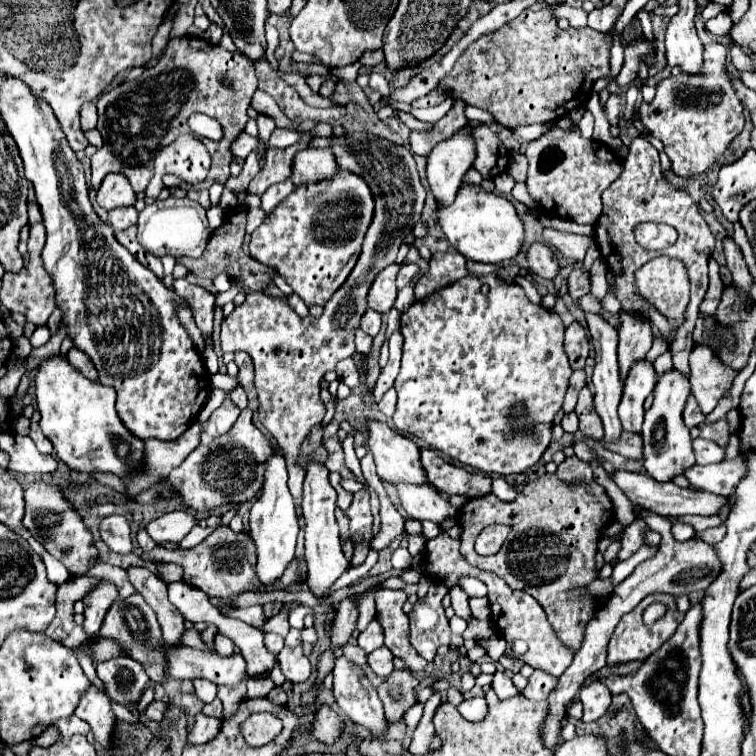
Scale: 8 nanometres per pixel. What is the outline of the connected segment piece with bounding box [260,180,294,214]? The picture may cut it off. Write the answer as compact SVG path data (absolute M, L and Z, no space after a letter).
M284 180L284 182L280 182L280 184L270 186L270 188L262 194L260 208L262 208L266 214L270 214L270 212L278 206L278 202L282 202L290 192L294 192L294 184L290 184L290 180Z

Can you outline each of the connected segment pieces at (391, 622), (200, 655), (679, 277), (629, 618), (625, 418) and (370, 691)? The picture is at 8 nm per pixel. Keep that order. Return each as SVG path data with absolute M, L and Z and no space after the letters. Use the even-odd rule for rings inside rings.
M382 588L382 592L376 592L376 614L380 624L384 626L384 636L386 636L386 648L402 658L406 666L412 672L424 670L426 660L414 652L410 640L408 640L408 616L402 612L402 606L406 602L406 594L402 590L388 590Z
M190 646L182 648L166 648L166 656L170 656L170 676L172 678L206 678L216 686L236 686L246 674L246 660L242 654L234 654L222 658L212 652L194 650Z
M658 256L646 262L640 270L636 270L636 294L646 300L650 306L654 306L662 316L668 318L672 324L672 330L684 324L684 312L690 302L690 278L686 272L686 266L678 258L668 258L668 256Z
M660 592L648 594L630 614L626 614L626 616L620 620L618 628L614 630L614 636L610 638L610 648L608 648L608 664L620 664L620 662L630 662L630 660L640 660L640 662L644 662L646 656L650 656L654 650L658 650L658 648L664 644L664 640L668 640L670 634L676 632L676 628L678 628L678 624L680 624L682 618L684 618L684 614L680 614L680 612L674 608L674 596L670 596L670 594L660 594ZM654 602L662 602L662 604L666 606L666 614L664 614L662 618L658 618L652 626L646 626L644 620L642 620L642 614L644 614L644 610L646 610L650 604L654 604Z
M646 360L634 364L624 384L622 404L618 406L618 416L620 416L624 430L638 432L638 434L642 432L642 420L644 420L642 404L646 396L654 390L654 384L656 384L654 366Z
M340 656L334 666L334 698L340 710L354 724L368 728L374 740L382 740L382 732L388 724L376 688L370 684L366 674L344 656Z

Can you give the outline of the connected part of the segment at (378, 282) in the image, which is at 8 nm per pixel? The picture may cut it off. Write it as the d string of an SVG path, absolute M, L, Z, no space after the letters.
M390 264L386 266L372 282L370 286L370 292L366 296L368 300L368 308L376 310L376 312L390 312L394 308L394 300L396 300L396 274L398 274L398 268L396 264Z

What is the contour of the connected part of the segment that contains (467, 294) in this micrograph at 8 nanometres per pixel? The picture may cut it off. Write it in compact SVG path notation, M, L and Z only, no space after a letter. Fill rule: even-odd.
M466 276L438 292L434 292L432 296L424 298L424 300L416 300L404 314L402 314L402 336L404 336L404 346L402 346L402 368L400 374L396 378L396 390L398 390L398 406L396 412L392 416L396 428L400 432L406 432L410 436L422 438L426 440L430 446L434 446L436 450L448 454L452 460L472 466L472 468L480 468L486 474L500 474L500 476L510 476L510 474L520 474L524 470L528 470L530 466L534 466L544 450L550 444L550 436L552 436L552 418L556 416L556 412L562 408L562 400L564 394L568 390L568 378L572 374L572 368L568 364L568 356L564 352L564 324L562 318L556 312L546 310L544 306L532 304L522 286L514 284L514 282L506 282L498 276L484 276L484 278L474 278L474 276ZM482 286L488 286L488 292L482 292Z

